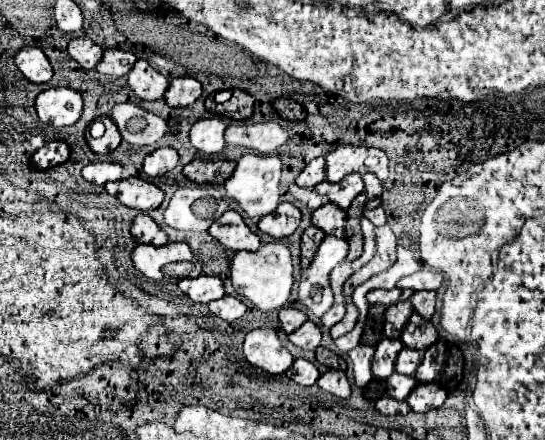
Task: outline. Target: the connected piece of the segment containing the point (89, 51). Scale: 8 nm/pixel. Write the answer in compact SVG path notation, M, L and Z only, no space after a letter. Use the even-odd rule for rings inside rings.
M76 37L70 41L68 45L68 53L74 61L78 61L84 69L94 69L98 65L98 61L102 59L104 49L100 45L96 45L92 39L88 37Z

